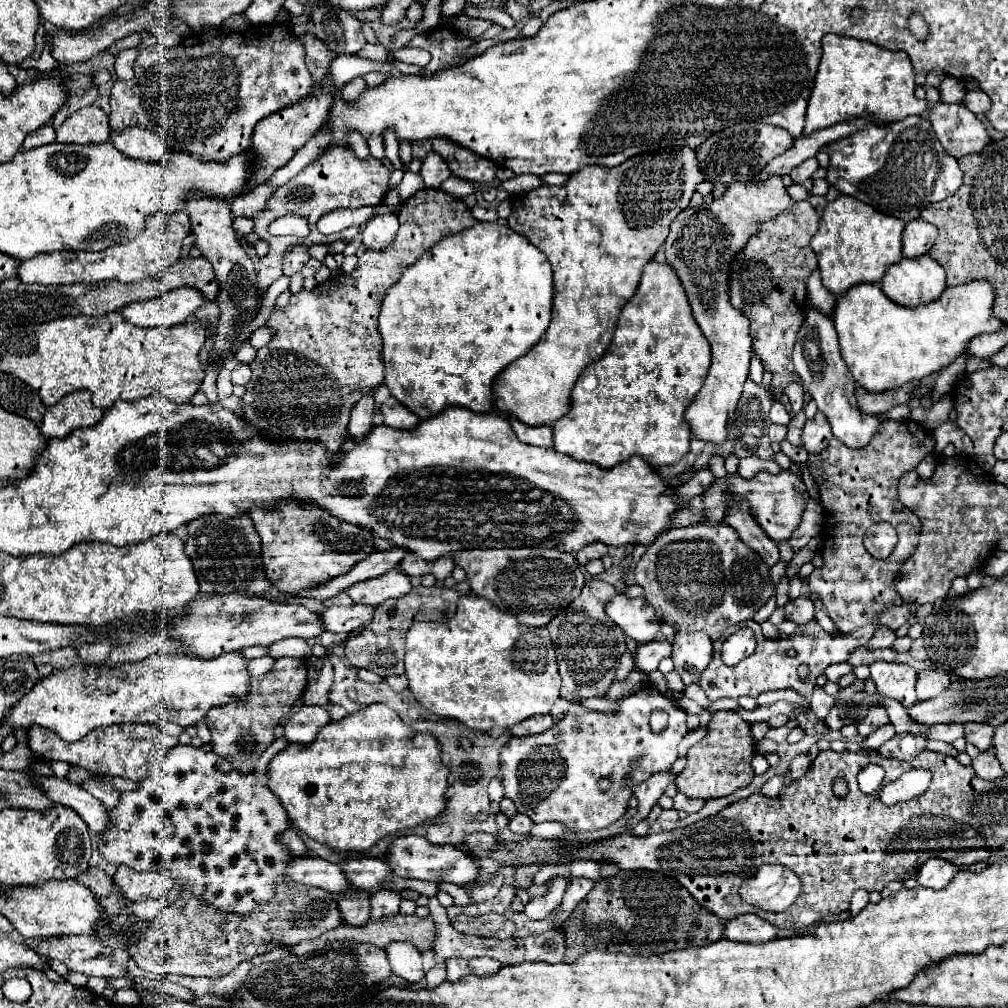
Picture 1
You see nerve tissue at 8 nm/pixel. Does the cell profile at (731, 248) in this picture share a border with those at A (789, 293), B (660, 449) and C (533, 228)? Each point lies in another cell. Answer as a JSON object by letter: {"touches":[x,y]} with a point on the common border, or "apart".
{"A":{"touches":[730,274]},"B":{"touches":[703,336]},"C":{"touches":[671,223]}}

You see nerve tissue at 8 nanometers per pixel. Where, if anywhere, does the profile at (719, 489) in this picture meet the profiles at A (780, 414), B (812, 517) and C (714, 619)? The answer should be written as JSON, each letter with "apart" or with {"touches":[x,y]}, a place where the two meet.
{"A":"apart","B":{"touches":[801,519]},"C":{"touches":[714,522]}}

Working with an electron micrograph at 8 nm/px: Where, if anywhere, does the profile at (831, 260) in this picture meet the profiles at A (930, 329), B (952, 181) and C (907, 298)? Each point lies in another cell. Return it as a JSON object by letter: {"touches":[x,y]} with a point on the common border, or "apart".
{"A":{"touches":[856,284]},"B":{"touches":[873,207]},"C":{"touches":[888,268]}}

